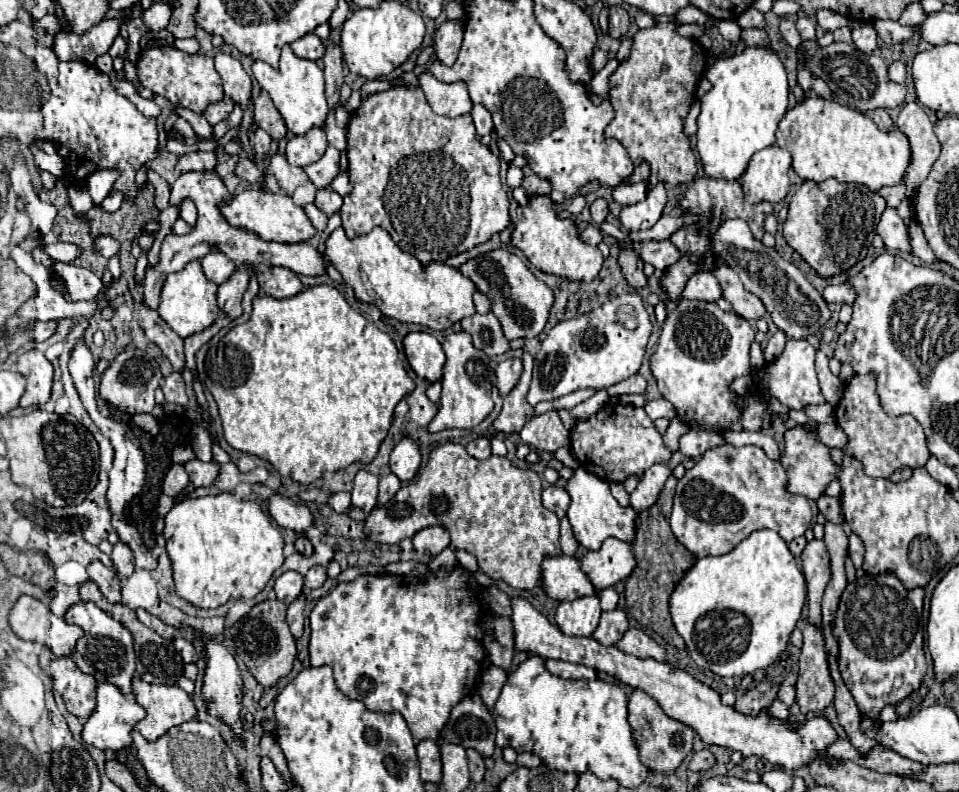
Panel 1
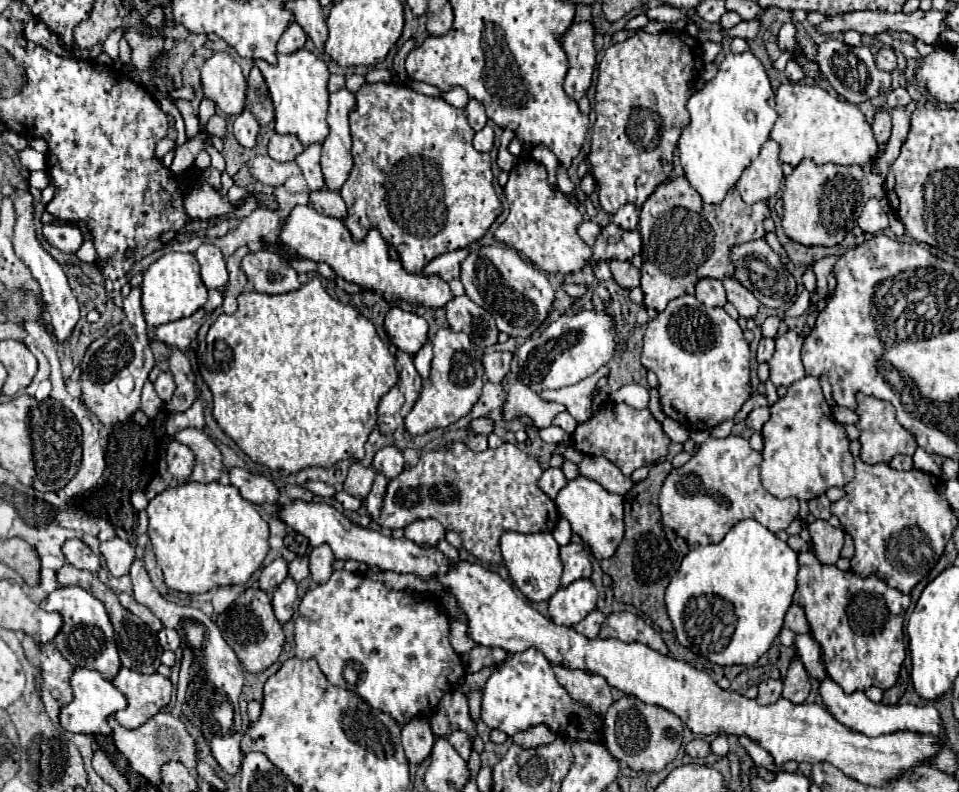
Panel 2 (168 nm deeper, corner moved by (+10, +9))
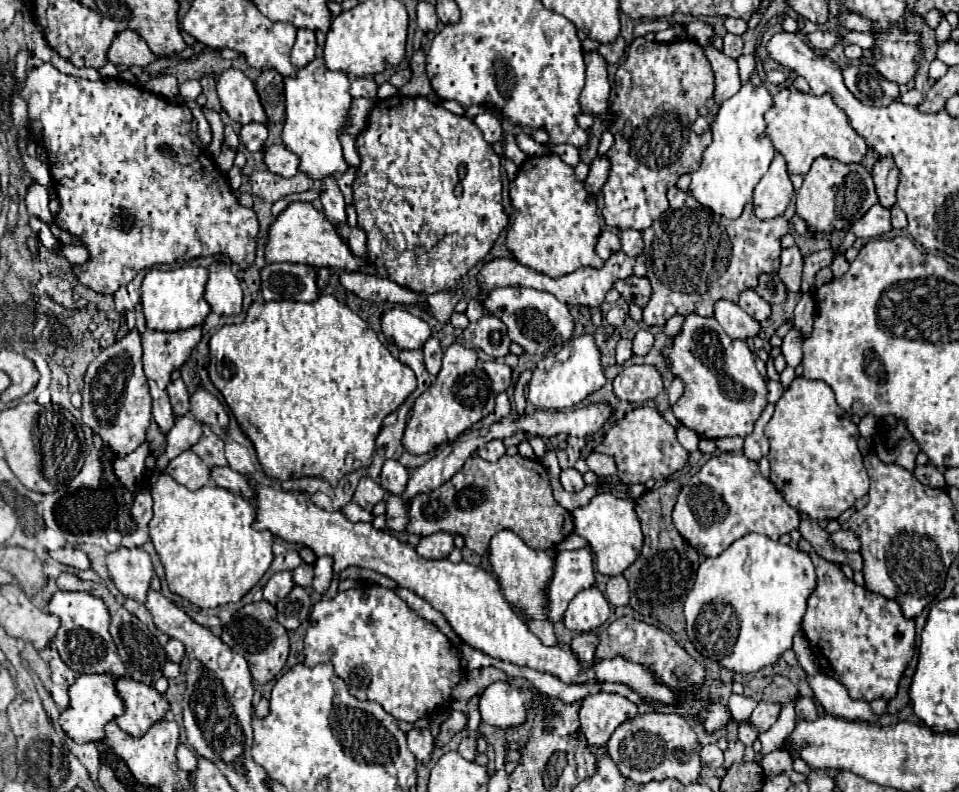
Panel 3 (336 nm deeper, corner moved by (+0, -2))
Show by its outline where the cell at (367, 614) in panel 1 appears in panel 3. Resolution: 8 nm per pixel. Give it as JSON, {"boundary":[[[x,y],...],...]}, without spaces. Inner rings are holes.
{"boundary":[[[360,584],[358,588],[350,588],[346,592],[340,592],[336,594],[332,600],[320,600],[318,604],[314,604],[312,612],[310,612],[310,626],[306,630],[306,636],[304,636],[304,664],[306,666],[316,666],[316,664],[322,664],[322,662],[330,662],[334,666],[334,672],[336,676],[340,676],[350,694],[358,700],[372,700],[372,702],[378,702],[388,714],[392,714],[396,720],[406,720],[406,722],[416,722],[420,718],[426,718],[426,716],[432,716],[432,714],[438,714],[438,712],[444,712],[452,700],[452,688],[462,680],[464,676],[464,670],[460,666],[460,654],[458,650],[450,644],[450,640],[438,630],[438,626],[434,626],[432,622],[428,620],[422,620],[394,590],[390,588],[384,588],[384,586],[378,586],[378,584]]]}

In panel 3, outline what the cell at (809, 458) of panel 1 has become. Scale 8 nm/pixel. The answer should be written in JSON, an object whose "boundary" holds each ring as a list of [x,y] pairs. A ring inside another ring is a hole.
{"boundary":[[[794,378],[782,398],[776,402],[774,416],[766,424],[766,436],[770,440],[770,480],[776,490],[784,496],[784,500],[796,508],[798,512],[806,514],[812,520],[834,520],[844,510],[852,508],[856,500],[860,500],[868,492],[868,474],[862,464],[862,454],[858,450],[858,426],[852,422],[850,414],[840,410],[832,388],[820,380],[808,378]]]}

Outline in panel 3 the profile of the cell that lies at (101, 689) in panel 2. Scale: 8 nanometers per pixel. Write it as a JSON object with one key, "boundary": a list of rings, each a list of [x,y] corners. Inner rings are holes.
{"boundary":[[[80,674],[68,690],[70,706],[60,714],[62,730],[78,744],[98,742],[104,738],[104,726],[124,712],[124,702],[116,694],[112,674]]]}

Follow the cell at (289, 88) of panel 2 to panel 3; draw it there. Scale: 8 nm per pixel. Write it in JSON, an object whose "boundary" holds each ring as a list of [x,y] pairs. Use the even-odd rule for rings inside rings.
{"boundary":[[[314,58],[308,66],[300,68],[296,78],[284,78],[286,118],[282,140],[284,146],[300,158],[300,172],[312,180],[344,174],[350,166],[342,156],[340,132],[348,126],[348,110],[352,104],[350,80],[344,72],[334,72],[324,66],[322,58]]]}

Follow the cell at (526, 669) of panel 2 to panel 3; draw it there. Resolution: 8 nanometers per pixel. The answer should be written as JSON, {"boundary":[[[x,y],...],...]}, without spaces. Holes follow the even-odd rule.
{"boundary":[[[494,682],[480,694],[480,718],[496,728],[510,728],[526,720],[530,690],[520,690],[508,682]]]}

